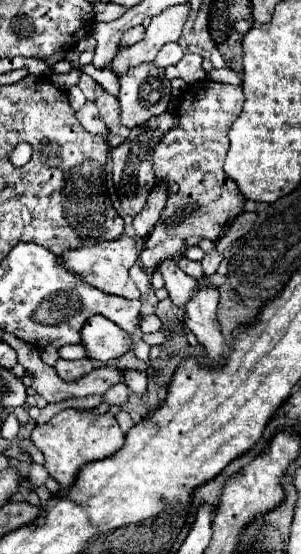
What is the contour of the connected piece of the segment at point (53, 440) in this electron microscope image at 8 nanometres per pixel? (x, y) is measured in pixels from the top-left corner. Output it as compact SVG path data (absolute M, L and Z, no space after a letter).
M67 408L53 416L47 424L37 424L31 440L43 452L49 476L53 476L67 490L75 484L77 474L85 464L105 460L107 456L113 456L117 450L121 450L125 444L125 434L121 432L117 420L111 414L95 416Z

